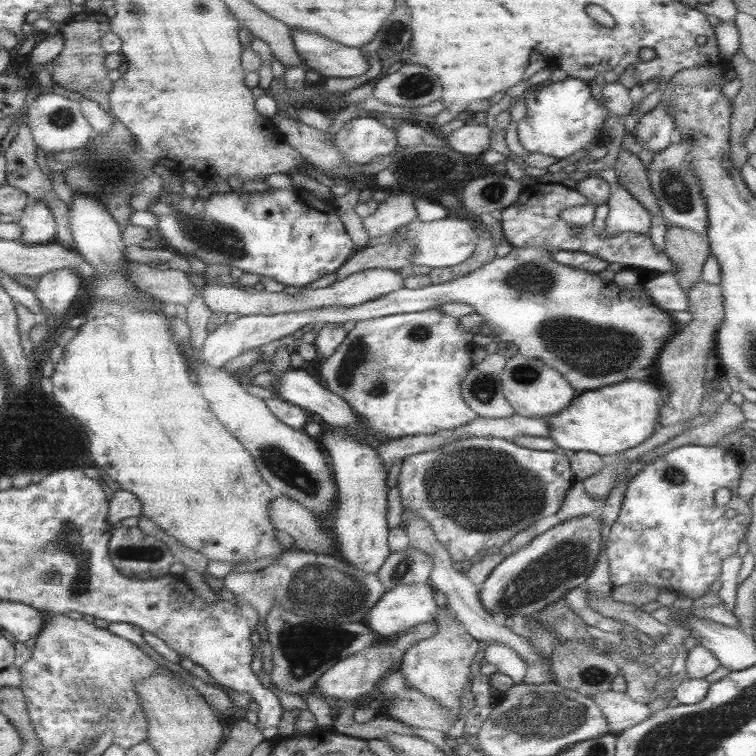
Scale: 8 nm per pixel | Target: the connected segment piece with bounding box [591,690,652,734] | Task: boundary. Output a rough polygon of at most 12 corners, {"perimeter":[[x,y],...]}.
{"perimeter":[[606,690],[591,699],[607,730],[621,733],[652,714],[624,692]]}

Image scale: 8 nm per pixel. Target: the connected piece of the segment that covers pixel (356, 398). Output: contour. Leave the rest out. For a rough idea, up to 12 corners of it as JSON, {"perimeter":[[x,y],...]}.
{"perimeter":[[356,322],[320,365],[374,448],[465,426],[470,332]]}

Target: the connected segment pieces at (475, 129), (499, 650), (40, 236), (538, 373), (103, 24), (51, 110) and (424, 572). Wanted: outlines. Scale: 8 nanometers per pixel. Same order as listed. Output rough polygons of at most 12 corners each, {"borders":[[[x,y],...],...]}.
{"borders":[[[485,125],[463,126],[446,135],[449,151],[480,157],[489,149]],[[481,645],[487,664],[522,682],[527,664],[512,648]],[[46,199],[28,201],[16,222],[17,244],[54,241],[55,219]],[[516,353],[499,384],[514,414],[543,419],[576,396],[554,368]],[[95,7],[58,30],[52,84],[107,112],[113,82],[99,40],[109,20]],[[37,95],[27,108],[36,148],[63,153],[93,134],[76,102]],[[413,547],[390,552],[376,570],[382,590],[423,584],[432,558]]]}

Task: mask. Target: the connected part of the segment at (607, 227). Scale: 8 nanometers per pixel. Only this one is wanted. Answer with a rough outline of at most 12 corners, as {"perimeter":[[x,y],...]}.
{"perimeter":[[623,187],[610,190],[603,238],[649,236],[650,212]]}

